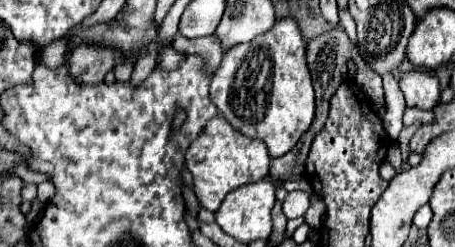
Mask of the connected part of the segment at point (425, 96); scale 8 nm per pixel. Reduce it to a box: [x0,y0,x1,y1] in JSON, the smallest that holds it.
[399,71,439,109]

